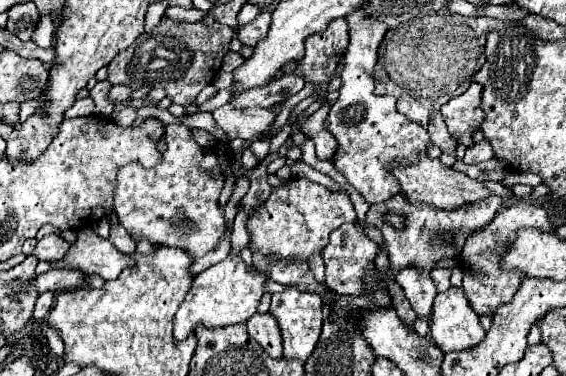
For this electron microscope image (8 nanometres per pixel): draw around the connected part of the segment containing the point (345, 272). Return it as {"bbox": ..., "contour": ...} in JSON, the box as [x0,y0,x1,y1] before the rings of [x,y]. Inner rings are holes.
{"bbox":[323,223,379,295],"contour":[[[345,223],[339,229],[335,229],[331,233],[329,243],[323,249],[323,261],[325,261],[325,285],[329,289],[333,289],[339,295],[353,295],[353,293],[361,293],[361,289],[365,287],[365,269],[369,269],[369,265],[375,263],[379,245],[373,243],[363,229],[355,223]]]}

